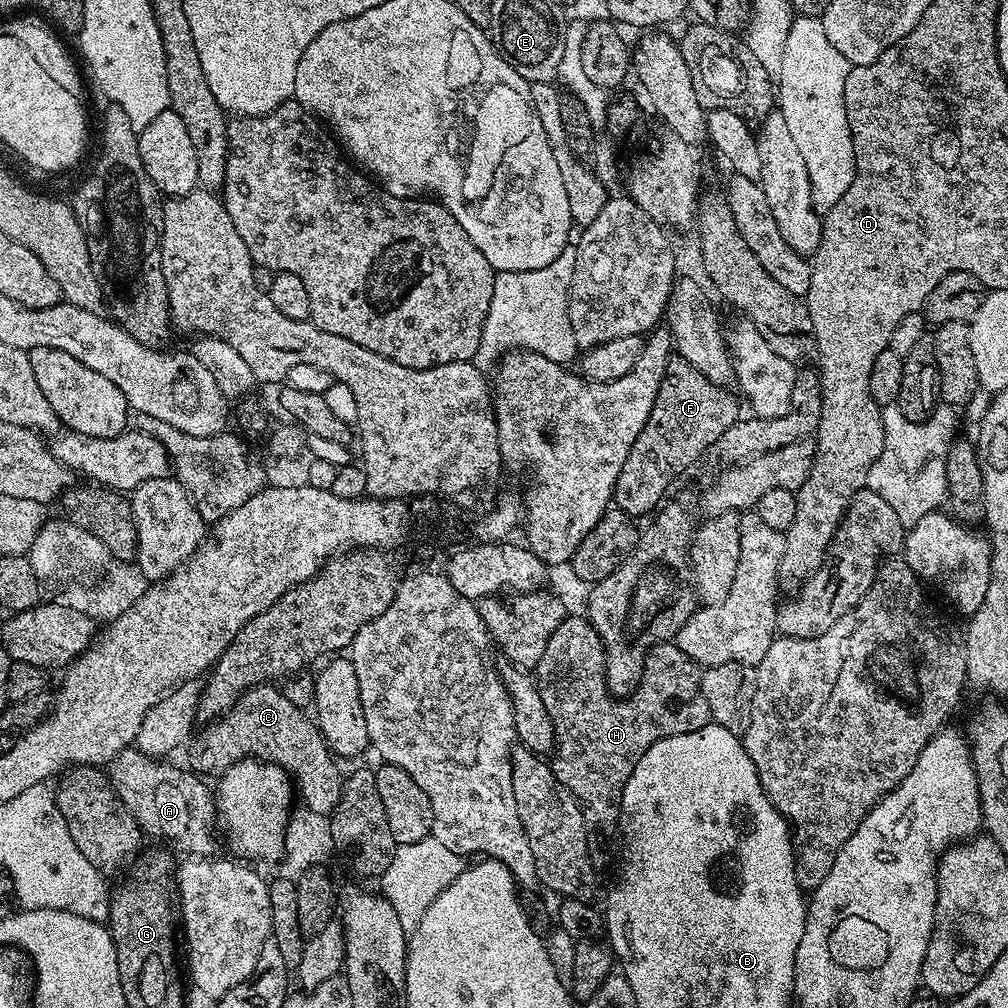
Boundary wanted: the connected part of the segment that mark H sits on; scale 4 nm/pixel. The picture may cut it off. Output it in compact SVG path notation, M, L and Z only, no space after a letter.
M568 614L550 635L546 650L536 663L534 677L556 735L556 757L552 756L550 760L552 773L580 803L587 827L593 833L608 832L611 828L613 831L617 827L624 787L634 766L640 761L640 755L647 748L667 736L702 730L702 726L710 723L712 715L710 706L706 706L706 698L702 698L701 675L701 665L695 664L689 656L682 654L675 642L655 644L644 658L644 669L636 691L627 698L613 698L604 682L604 643L587 619L583 615Z

